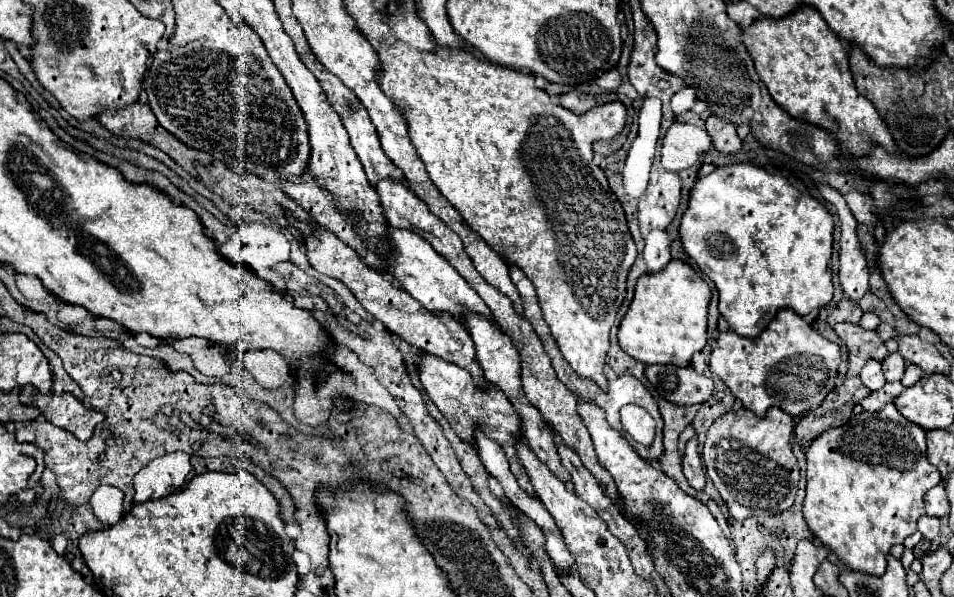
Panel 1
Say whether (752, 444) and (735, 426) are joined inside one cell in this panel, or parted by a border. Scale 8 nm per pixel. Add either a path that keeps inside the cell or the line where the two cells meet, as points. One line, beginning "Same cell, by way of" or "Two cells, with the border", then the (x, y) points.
Same cell, by way of (752, 435)

